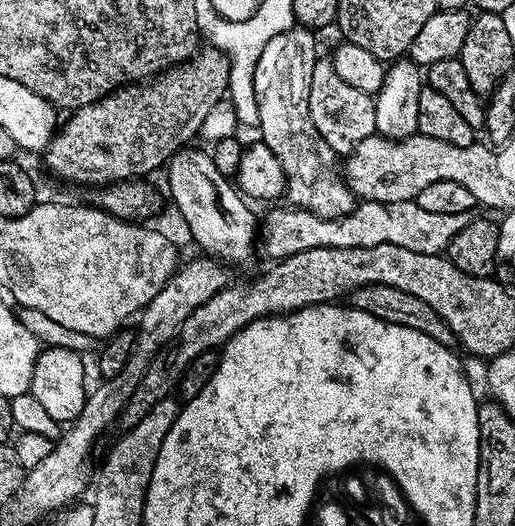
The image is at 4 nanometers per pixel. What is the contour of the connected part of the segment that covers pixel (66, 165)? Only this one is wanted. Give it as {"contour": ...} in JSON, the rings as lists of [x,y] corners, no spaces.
{"contour":[[[210,45],[204,46],[202,49],[195,52],[186,63],[181,63],[177,67],[168,67],[162,73],[138,83],[128,83],[124,86],[118,87],[117,90],[106,95],[104,99],[93,101],[84,107],[74,108],[70,112],[71,115],[67,119],[67,124],[60,126],[56,130],[55,136],[47,142],[45,150],[42,152],[41,158],[47,167],[51,167],[51,171],[59,179],[64,179],[67,183],[80,183],[83,187],[91,187],[90,189],[102,189],[113,183],[126,183],[129,179],[143,179],[144,177],[151,177],[155,170],[162,168],[175,154],[182,152],[183,148],[188,146],[200,134],[202,129],[202,122],[209,114],[209,109],[213,105],[217,105],[219,99],[227,95],[227,86],[229,85],[229,69],[231,63],[227,60],[223,52],[218,51],[217,48]]]}

